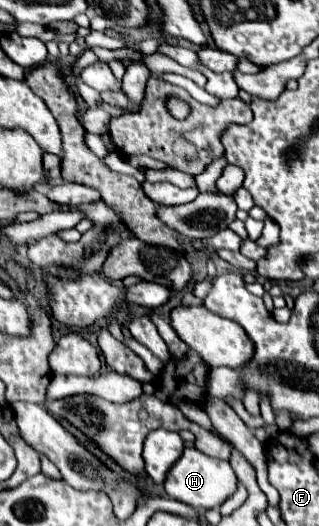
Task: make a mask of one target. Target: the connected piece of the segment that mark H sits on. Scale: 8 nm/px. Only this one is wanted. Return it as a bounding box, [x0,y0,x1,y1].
[165,447,237,509]

